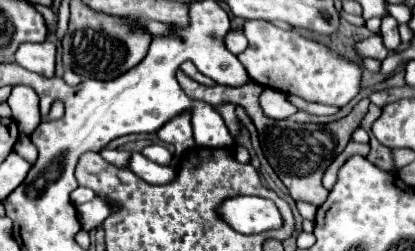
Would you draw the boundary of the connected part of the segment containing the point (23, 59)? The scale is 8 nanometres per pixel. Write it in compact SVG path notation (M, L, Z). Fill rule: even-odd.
M48 40L40 44L20 44L16 50L16 62L30 72L52 78L56 64L56 46Z

